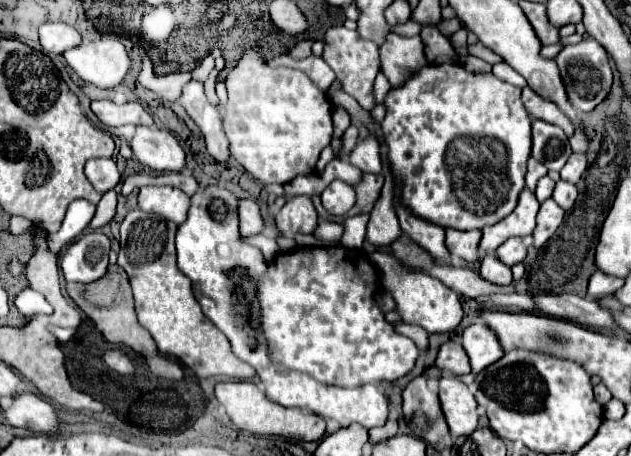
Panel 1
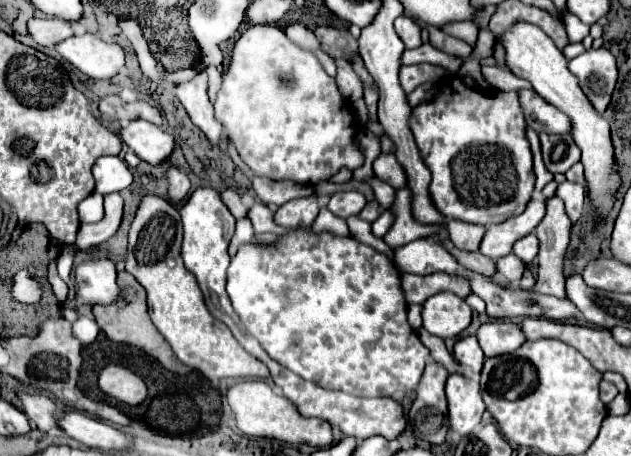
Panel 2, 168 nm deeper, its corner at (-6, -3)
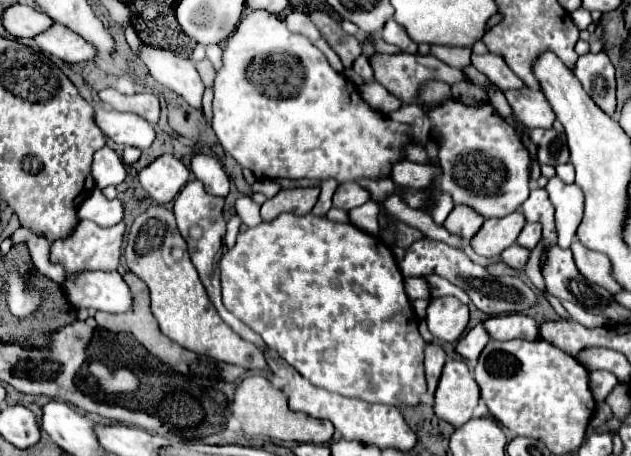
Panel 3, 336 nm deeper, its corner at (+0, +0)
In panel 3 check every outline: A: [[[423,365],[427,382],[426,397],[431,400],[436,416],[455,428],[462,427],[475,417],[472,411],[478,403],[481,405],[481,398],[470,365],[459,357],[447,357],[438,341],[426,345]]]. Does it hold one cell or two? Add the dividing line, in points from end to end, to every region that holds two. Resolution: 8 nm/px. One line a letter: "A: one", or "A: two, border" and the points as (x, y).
A: two, border (448, 357), (443, 364), (431, 399)

